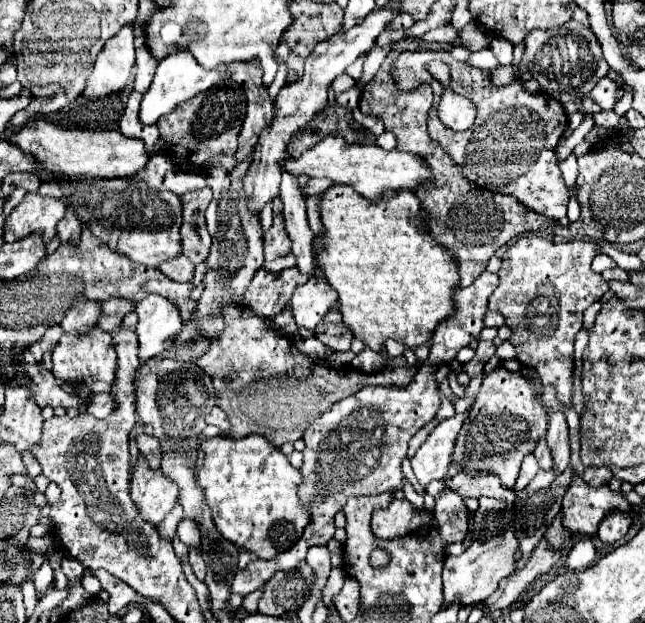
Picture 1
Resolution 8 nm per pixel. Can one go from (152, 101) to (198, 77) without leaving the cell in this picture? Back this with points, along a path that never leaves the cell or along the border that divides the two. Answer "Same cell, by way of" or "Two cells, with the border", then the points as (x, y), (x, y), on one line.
Same cell, by way of (173, 94)

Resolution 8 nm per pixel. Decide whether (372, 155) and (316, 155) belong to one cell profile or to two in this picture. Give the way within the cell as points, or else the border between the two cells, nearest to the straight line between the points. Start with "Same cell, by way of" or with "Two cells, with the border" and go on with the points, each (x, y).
Same cell, by way of (344, 157)

